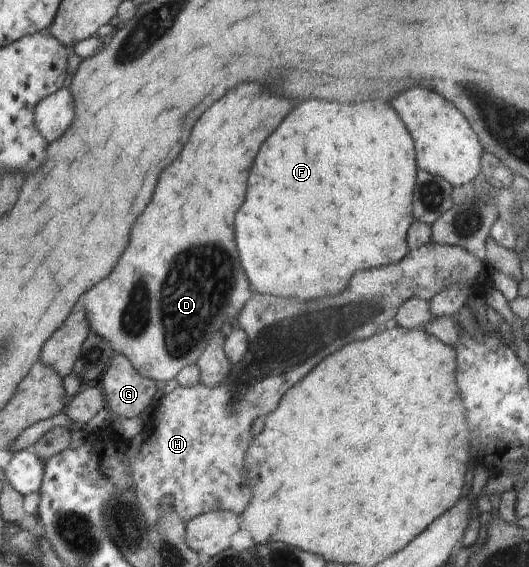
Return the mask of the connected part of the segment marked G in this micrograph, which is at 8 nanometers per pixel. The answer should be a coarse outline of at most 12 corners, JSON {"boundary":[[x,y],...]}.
{"boundary":[[122,355],[102,375],[105,408],[142,415],[157,391]]}

